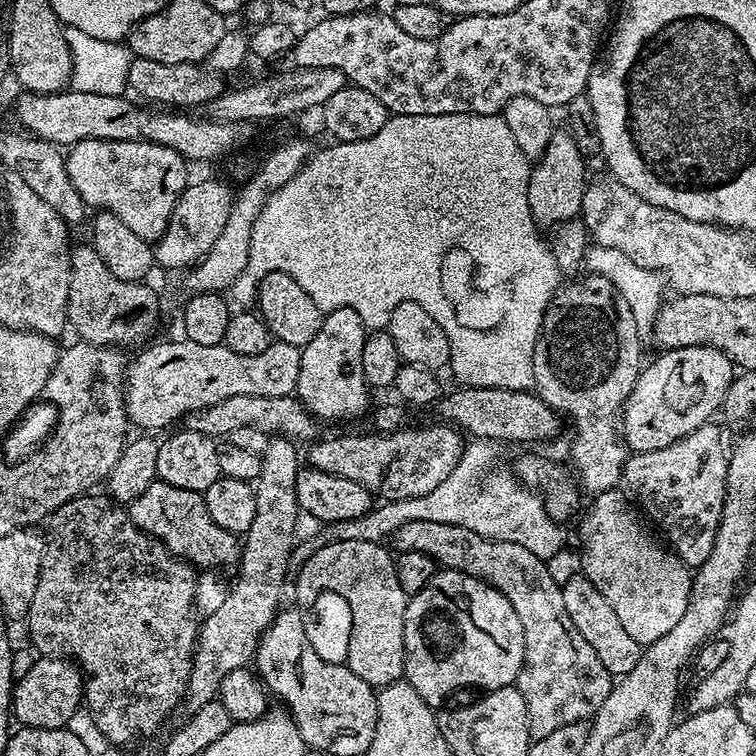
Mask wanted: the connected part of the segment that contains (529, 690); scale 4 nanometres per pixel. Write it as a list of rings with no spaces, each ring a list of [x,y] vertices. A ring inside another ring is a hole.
[[[414,521],[406,522],[395,529],[397,549],[400,552],[417,552],[426,554],[435,560],[441,569],[453,568],[456,572],[465,572],[487,584],[498,586],[504,597],[511,602],[518,618],[524,627],[524,661],[520,672],[516,675],[516,687],[522,694],[522,702],[526,704],[528,734],[533,741],[542,739],[567,723],[587,721],[606,702],[610,694],[614,677],[602,666],[598,654],[582,637],[576,635],[568,622],[562,606],[561,585],[556,584],[554,577],[548,573],[549,565],[540,560],[526,546],[518,546],[518,542],[491,540],[489,536],[479,536],[474,530],[466,530],[462,526],[454,526],[450,522]]]

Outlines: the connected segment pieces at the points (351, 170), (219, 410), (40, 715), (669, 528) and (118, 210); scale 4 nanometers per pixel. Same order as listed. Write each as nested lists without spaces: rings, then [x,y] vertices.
[[[455,112],[454,114],[410,114],[409,116],[389,115],[386,126],[378,130],[370,138],[353,144],[331,145],[313,151],[308,161],[282,187],[276,189],[262,206],[250,238],[248,250],[248,267],[237,277],[235,291],[244,296],[257,295],[259,278],[269,274],[283,274],[298,282],[310,298],[325,313],[335,308],[349,308],[362,318],[365,329],[387,329],[388,320],[392,316],[394,306],[407,300],[418,302],[442,326],[448,339],[448,359],[450,369],[460,379],[461,385],[469,388],[514,388],[528,390],[533,387],[532,359],[534,346],[540,333],[540,318],[548,308],[548,303],[556,295],[562,284],[562,273],[552,257],[551,247],[540,242],[538,225],[532,218],[528,205],[528,174],[530,157],[518,150],[518,142],[514,142],[514,134],[510,134],[510,126],[506,126],[503,115],[473,116],[470,112]]]
[[[234,394],[232,398],[226,398],[222,402],[218,402],[214,406],[204,408],[200,412],[194,412],[191,416],[187,417],[187,427],[194,432],[201,432],[213,438],[231,437],[234,430],[242,430],[242,426],[254,426],[258,430],[275,434],[277,436],[287,436],[293,442],[311,442],[317,439],[318,427],[317,421],[314,419],[311,412],[300,403],[295,395],[290,396],[259,396],[258,394]]]
[[[44,654],[24,672],[24,677],[17,679],[12,694],[11,711],[20,719],[19,723],[28,728],[63,728],[71,715],[82,708],[84,700],[84,673],[75,659],[65,658],[60,654]]]
[[[712,422],[703,424],[698,430],[686,434],[682,439],[662,450],[650,450],[629,455],[620,472],[620,484],[626,489],[627,495],[639,505],[642,512],[642,507],[644,507],[643,515],[645,517],[648,515],[664,531],[665,538],[663,539],[667,547],[692,570],[700,568],[702,562],[710,558],[710,550],[714,550],[714,538],[722,518],[722,506],[728,485],[729,453],[726,448],[724,452],[720,432],[714,425],[715,423]]]
[[[80,140],[66,152],[70,182],[74,182],[74,190],[82,194],[85,205],[89,209],[103,210],[122,218],[122,222],[126,222],[126,226],[130,226],[138,238],[149,242],[159,240],[170,222],[170,214],[178,198],[188,187],[190,177],[187,166],[185,157],[179,152],[161,144],[151,144],[149,140]]]

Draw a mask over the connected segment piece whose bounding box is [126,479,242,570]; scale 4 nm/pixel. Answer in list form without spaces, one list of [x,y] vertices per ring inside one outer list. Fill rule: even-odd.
[[[156,479],[153,484],[146,486],[146,490],[142,490],[142,494],[138,494],[138,498],[134,498],[132,504],[127,505],[126,511],[140,529],[154,539],[161,540],[173,556],[187,560],[197,569],[221,570],[220,568],[226,567],[227,564],[235,565],[239,561],[242,544],[237,533],[228,531],[224,525],[219,524],[217,520],[211,517],[204,497],[199,492],[182,490],[182,486],[170,486],[170,482],[162,482]]]

